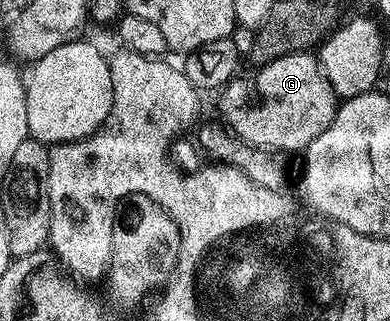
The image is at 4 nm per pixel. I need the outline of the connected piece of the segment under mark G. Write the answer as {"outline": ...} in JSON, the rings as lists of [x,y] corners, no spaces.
{"outline":[[[313,52],[293,53],[280,59],[270,61],[257,70],[254,81],[243,75],[235,76],[229,85],[217,94],[218,113],[221,124],[245,145],[254,145],[257,149],[271,151],[287,151],[298,149],[304,151],[332,123],[336,98],[324,71],[318,65],[317,56]]]}

